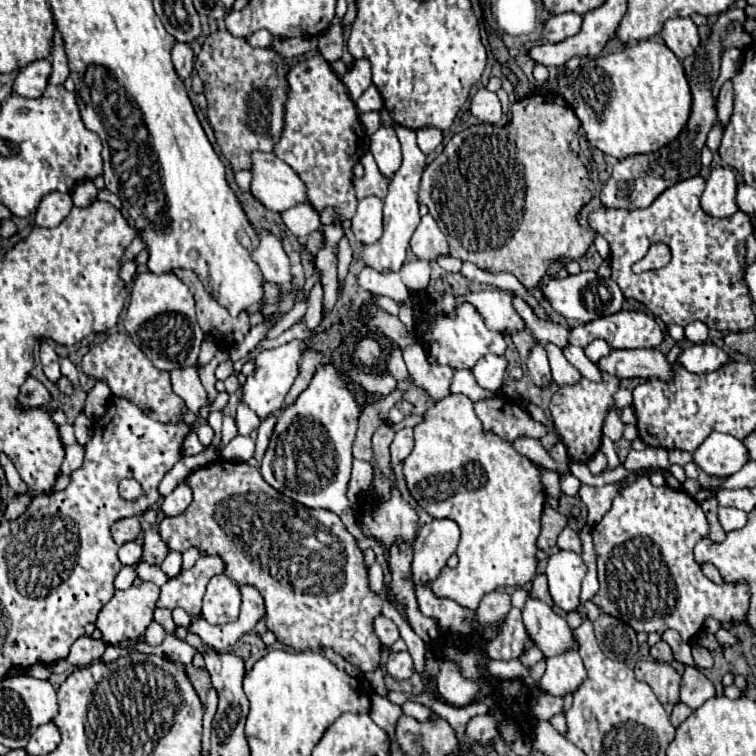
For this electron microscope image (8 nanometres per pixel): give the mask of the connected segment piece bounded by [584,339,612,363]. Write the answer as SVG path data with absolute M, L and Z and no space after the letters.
M596 339L594 343L590 343L590 345L584 349L586 357L588 357L590 361L594 361L594 363L596 363L596 359L600 359L600 357L608 355L610 351L612 351L612 349L608 347L608 343L604 343L604 339Z

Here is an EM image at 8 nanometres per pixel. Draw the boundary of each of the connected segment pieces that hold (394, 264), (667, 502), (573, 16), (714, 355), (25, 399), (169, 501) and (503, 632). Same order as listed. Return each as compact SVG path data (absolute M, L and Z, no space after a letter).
M398 127L396 129L398 139L402 143L402 165L400 169L390 177L390 185L388 185L388 195L384 199L384 235L378 241L378 245L366 245L362 251L362 259L366 261L366 265L382 271L400 271L404 259L406 259L406 247L408 241L414 233L414 229L420 223L420 199L418 199L418 189L420 189L420 179L422 179L422 171L426 165L426 155L420 151L418 143L416 143L416 131L408 129L408 127Z
M640 477L634 485L626 487L620 495L614 497L610 511L608 511L608 513L602 517L602 521L594 527L592 535L594 535L596 561L598 561L598 581L600 581L598 595L592 597L592 603L594 603L602 613L612 615L612 617L616 617L616 619L628 623L636 633L640 633L640 631L646 631L646 633L656 631L656 633L662 635L666 629L674 629L674 631L680 633L682 641L690 643L690 641L694 641L694 637L698 637L698 635L702 633L704 621L706 621L708 617L712 617L712 619L716 619L716 621L730 621L730 619L744 619L744 617L746 617L748 603L750 603L750 589L748 589L748 583L746 583L746 581L736 581L736 583L722 583L722 585L716 585L716 583L712 583L712 581L702 573L700 565L698 565L698 563L694 561L694 557L692 557L692 549L694 549L696 541L708 535L708 521L706 521L706 515L704 515L700 503L696 503L694 497L690 497L688 493L680 491L680 495L674 495L668 487L654 487L654 485L650 483L648 477Z
M560 13L560 15L552 15L542 29L542 37L556 43L560 39L566 39L568 35L576 35L576 31L580 31L580 23L582 23L582 15L578 13Z
M706 341L706 343L686 347L678 355L678 363L690 373L702 375L702 373L708 373L708 371L716 371L724 363L730 363L730 355L724 349Z
M28 377L18 393L18 407L32 409L32 407L46 407L50 403L50 391L34 377Z
M182 481L162 503L162 511L166 517L176 517L180 513L184 513L184 509L190 505L192 501L192 491L186 485L186 481Z
M512 607L500 629L500 635L486 643L486 653L490 659L512 661L522 655L526 645L526 631L524 631L520 615L522 615L520 609Z

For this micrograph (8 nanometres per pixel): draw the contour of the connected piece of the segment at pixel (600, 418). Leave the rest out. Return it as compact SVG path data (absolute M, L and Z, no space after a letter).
M582 379L576 385L564 385L560 387L552 401L550 401L550 413L554 427L558 433L564 437L564 443L568 447L568 453L574 461L588 461L600 447L600 437L602 437L602 423L606 417L606 409L614 405L612 395L616 391L616 381L608 379L602 383L592 383L588 379Z

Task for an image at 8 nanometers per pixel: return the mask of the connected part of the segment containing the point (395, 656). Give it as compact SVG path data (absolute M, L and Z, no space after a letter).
M390 651L388 661L386 661L386 669L394 679L410 679L410 675L414 673L410 653L408 651L400 651L400 653Z

